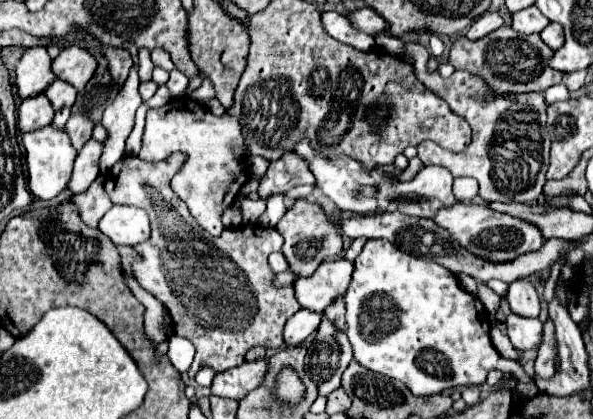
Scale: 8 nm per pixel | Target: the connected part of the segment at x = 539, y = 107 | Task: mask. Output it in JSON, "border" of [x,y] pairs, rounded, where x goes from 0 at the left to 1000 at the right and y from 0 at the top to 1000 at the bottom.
{"border":[[[688,105],[688,119],[698,129],[702,138],[702,181],[705,191],[732,215],[745,239],[755,243],[759,263],[779,282],[789,286],[793,305],[796,305],[796,339],[786,348],[786,358],[779,363],[762,363],[762,358],[749,358],[742,348],[735,348],[732,339],[718,334],[712,344],[705,344],[705,377],[715,387],[715,396],[749,396],[762,411],[766,425],[772,420],[789,420],[806,430],[809,453],[806,468],[816,482],[884,482],[884,487],[901,487],[911,463],[914,449],[921,439],[921,406],[924,406],[924,372],[927,372],[927,315],[921,305],[921,248],[917,248],[917,224],[877,224],[877,229],[857,229],[853,234],[830,234],[826,243],[820,243],[820,200],[809,186],[799,186],[799,177],[786,177],[782,167],[769,167],[759,186],[745,186],[739,177],[739,167],[725,172],[722,153],[718,153],[718,115],[708,105]]]}

